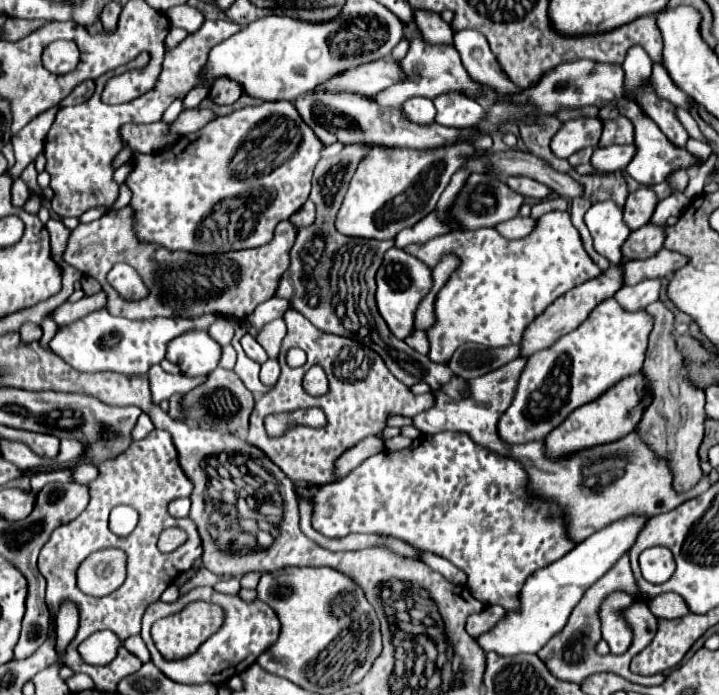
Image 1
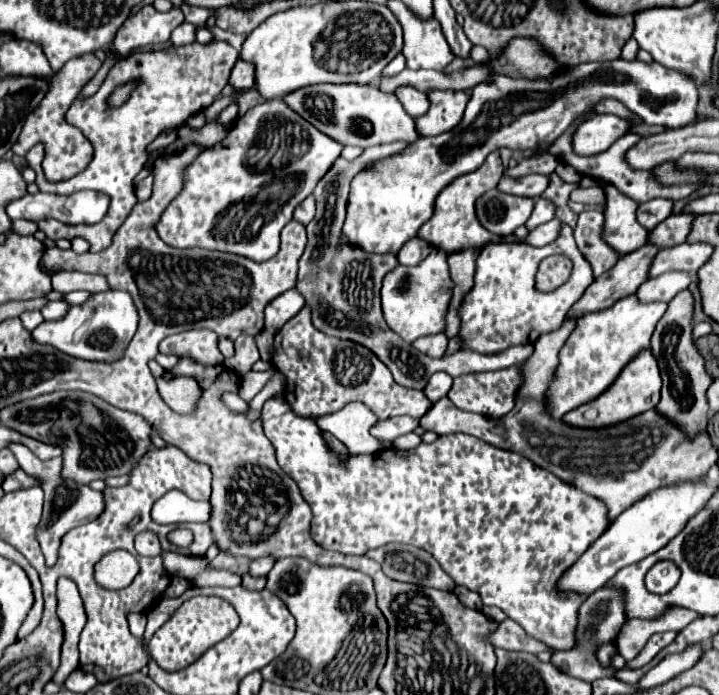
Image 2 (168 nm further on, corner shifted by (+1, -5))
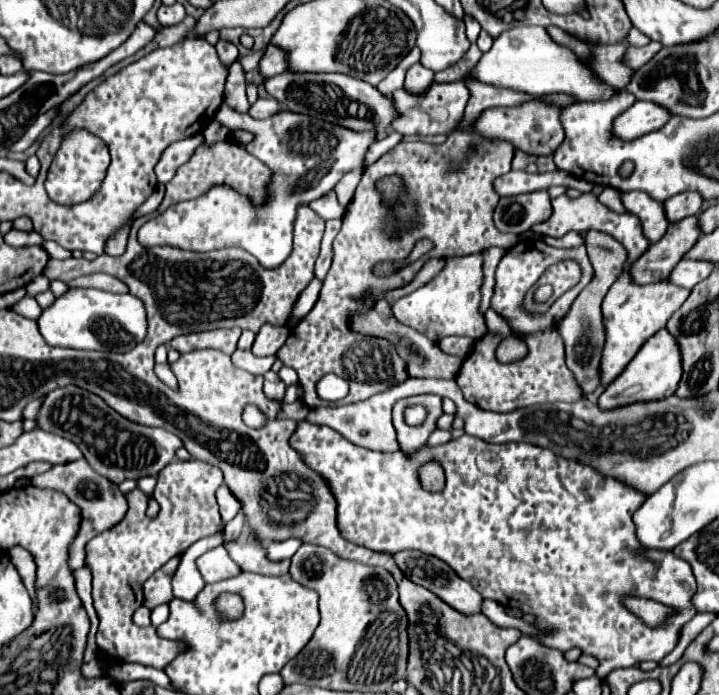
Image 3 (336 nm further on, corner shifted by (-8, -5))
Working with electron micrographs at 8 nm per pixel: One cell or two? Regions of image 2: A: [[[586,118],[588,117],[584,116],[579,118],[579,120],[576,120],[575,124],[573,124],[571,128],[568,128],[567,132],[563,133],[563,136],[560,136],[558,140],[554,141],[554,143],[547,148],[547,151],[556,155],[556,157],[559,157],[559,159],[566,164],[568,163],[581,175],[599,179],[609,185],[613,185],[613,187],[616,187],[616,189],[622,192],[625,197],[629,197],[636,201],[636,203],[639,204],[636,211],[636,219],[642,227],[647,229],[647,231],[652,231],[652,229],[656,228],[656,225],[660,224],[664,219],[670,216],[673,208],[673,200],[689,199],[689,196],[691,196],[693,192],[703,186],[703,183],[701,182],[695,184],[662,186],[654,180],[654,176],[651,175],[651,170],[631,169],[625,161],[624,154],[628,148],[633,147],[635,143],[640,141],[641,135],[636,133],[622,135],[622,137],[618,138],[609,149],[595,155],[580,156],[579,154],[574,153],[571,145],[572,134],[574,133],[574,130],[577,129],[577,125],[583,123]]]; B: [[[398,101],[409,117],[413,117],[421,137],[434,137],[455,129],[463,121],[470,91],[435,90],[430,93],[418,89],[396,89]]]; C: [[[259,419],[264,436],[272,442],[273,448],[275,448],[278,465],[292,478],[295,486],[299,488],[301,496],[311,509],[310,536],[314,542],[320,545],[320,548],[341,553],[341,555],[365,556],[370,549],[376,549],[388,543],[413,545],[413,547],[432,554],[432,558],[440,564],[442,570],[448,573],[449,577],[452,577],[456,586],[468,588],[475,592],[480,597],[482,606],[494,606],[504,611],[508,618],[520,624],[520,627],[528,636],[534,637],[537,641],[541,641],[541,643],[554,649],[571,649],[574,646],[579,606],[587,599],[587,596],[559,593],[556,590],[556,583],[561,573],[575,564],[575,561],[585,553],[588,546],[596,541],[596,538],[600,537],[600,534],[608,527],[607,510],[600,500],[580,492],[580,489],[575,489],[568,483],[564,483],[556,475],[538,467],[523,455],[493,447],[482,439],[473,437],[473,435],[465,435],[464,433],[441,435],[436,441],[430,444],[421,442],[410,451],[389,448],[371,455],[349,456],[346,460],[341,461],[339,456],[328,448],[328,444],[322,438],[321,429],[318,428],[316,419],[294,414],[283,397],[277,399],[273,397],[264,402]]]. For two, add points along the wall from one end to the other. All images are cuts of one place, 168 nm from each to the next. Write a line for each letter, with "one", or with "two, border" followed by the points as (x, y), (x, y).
A: two, border (672, 200), (655, 197), (639, 204)
B: two, border (427, 93), (429, 107), (415, 120)
C: one

